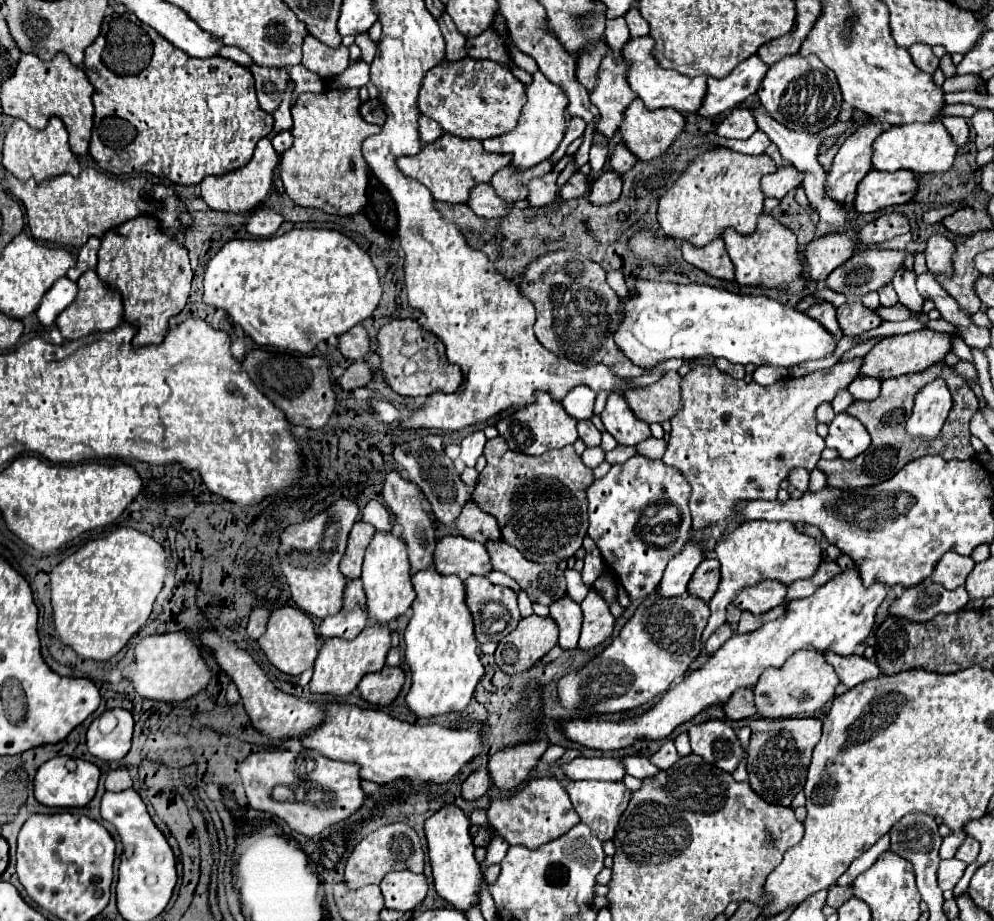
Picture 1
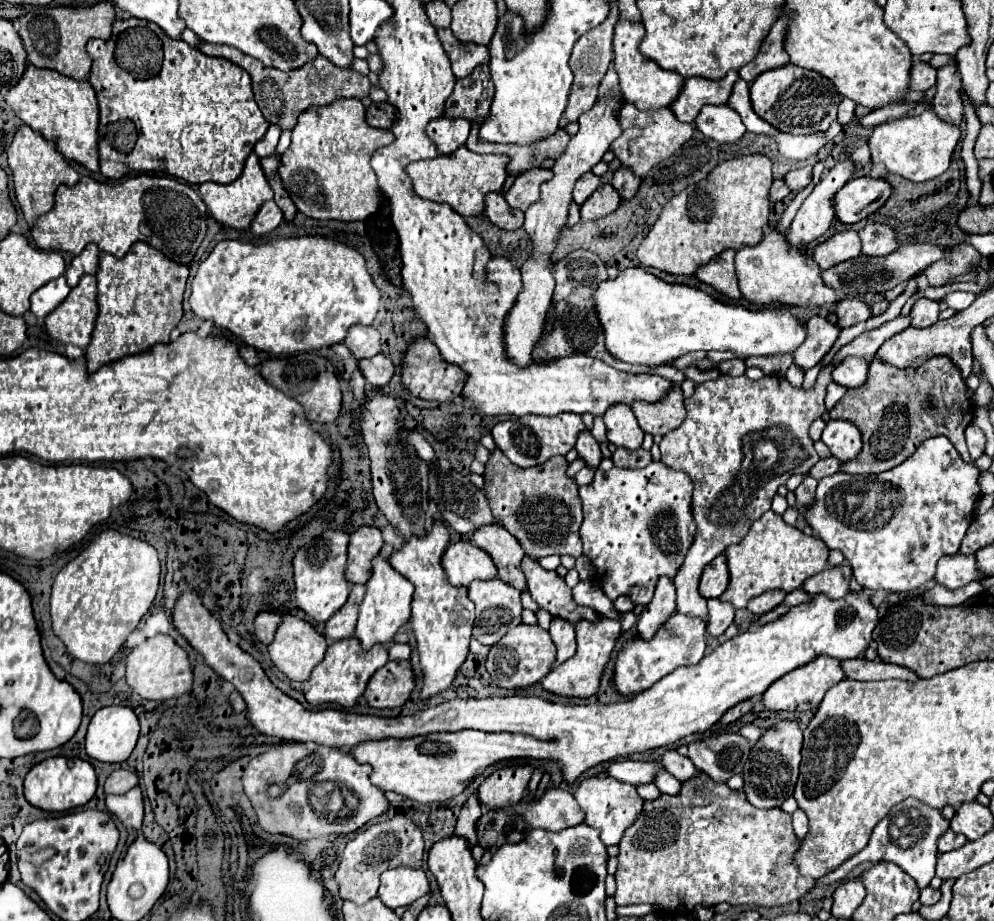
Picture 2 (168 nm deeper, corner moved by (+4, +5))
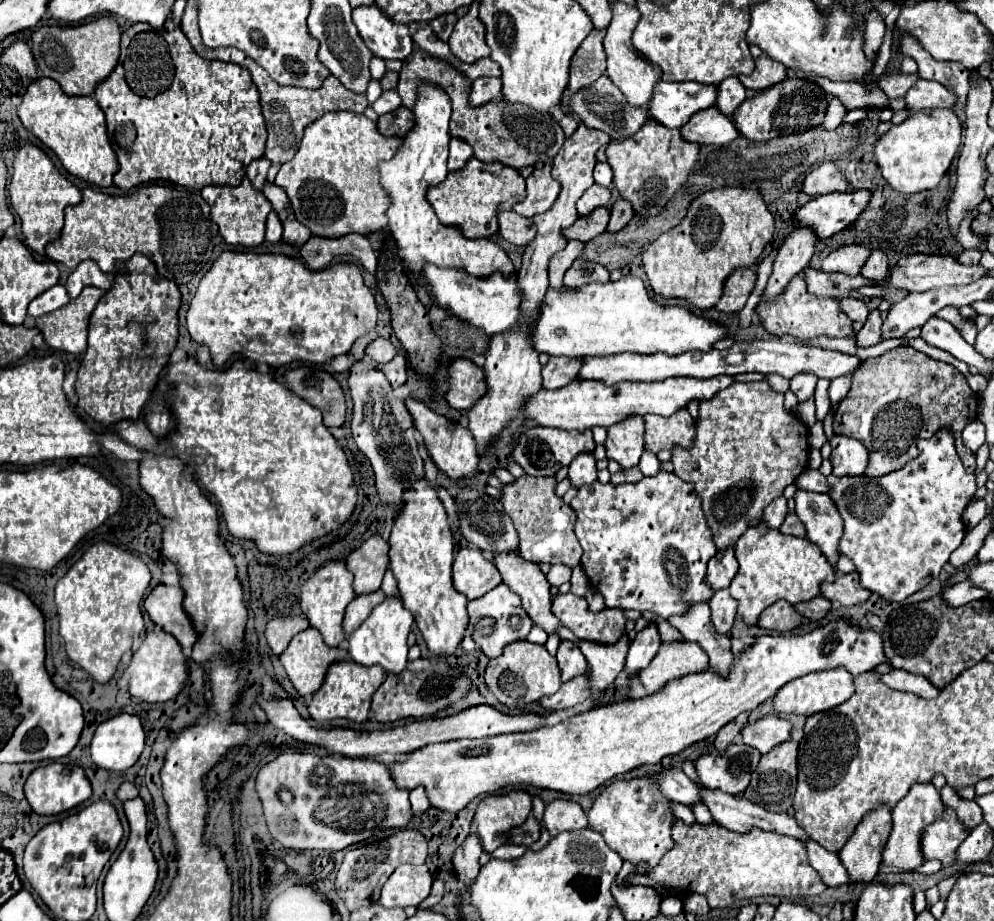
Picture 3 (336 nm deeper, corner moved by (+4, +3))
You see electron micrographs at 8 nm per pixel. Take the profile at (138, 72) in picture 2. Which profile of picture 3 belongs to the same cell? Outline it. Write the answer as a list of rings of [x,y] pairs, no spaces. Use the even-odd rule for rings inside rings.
[[[136,24],[130,26],[128,30],[122,32],[122,42],[120,42],[120,58],[116,68],[112,70],[112,74],[102,80],[96,90],[94,90],[94,98],[100,104],[100,108],[106,114],[106,124],[108,124],[108,138],[112,144],[112,150],[116,154],[118,160],[118,172],[114,174],[114,184],[122,190],[130,190],[134,186],[146,184],[150,180],[168,180],[180,186],[188,186],[188,188],[196,188],[202,190],[208,184],[218,184],[218,186],[238,186],[246,174],[246,166],[254,160],[260,158],[264,154],[264,146],[266,146],[266,126],[264,126],[264,118],[260,114],[260,102],[258,102],[258,90],[248,74],[248,70],[244,70],[238,64],[230,64],[230,62],[220,62],[220,60],[204,60],[200,58],[194,48],[190,46],[188,38],[184,36],[184,32],[180,28],[152,28],[148,24]]]

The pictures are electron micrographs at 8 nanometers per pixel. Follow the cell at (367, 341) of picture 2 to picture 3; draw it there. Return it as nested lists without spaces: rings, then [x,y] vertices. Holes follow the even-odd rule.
[[[376,338],[376,340],[372,340],[372,342],[366,346],[364,354],[366,354],[368,358],[372,358],[374,362],[390,362],[390,360],[396,356],[396,348],[392,346],[390,340],[386,340],[386,338]]]

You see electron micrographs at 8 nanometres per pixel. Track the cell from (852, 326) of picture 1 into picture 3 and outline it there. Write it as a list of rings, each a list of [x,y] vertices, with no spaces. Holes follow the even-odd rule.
[[[854,296],[842,298],[840,308],[848,314],[848,318],[850,318],[852,322],[866,322],[868,308],[866,308],[866,304],[864,304],[860,298],[854,298]]]

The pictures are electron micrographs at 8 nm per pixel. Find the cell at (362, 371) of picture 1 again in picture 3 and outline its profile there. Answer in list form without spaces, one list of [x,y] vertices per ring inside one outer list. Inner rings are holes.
[[[398,354],[394,360],[390,360],[386,364],[376,364],[376,368],[386,374],[392,388],[398,388],[406,382],[406,358],[402,354]]]

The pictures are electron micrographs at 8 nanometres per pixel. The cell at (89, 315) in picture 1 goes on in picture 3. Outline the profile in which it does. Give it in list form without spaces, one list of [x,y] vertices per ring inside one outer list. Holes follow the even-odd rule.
[[[86,286],[78,298],[68,302],[68,306],[62,306],[48,316],[40,316],[36,328],[42,332],[46,344],[56,350],[82,354],[86,350],[90,314],[102,294],[100,288]]]

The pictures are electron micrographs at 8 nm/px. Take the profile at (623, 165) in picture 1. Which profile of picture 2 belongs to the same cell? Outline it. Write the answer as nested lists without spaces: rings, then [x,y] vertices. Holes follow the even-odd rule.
[[[622,166],[620,170],[616,170],[614,180],[612,180],[612,186],[620,194],[622,202],[628,202],[628,200],[632,200],[632,196],[636,196],[636,190],[640,186],[640,180],[628,168]]]

